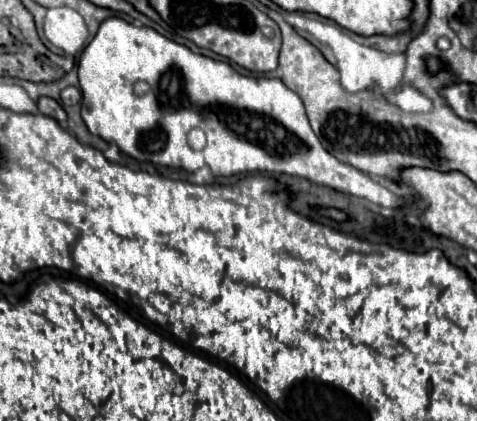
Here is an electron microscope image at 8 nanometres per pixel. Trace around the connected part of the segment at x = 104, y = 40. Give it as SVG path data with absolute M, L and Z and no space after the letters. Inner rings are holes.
M108 17L106 21L102 21L98 33L80 55L78 81L82 89L80 113L88 131L108 143L116 143L122 153L138 161L148 161L164 167L182 167L190 173L208 167L218 177L250 171L286 173L310 179L312 183L326 185L336 191L364 197L382 207L396 209L406 205L402 197L372 181L366 173L332 157L332 153L322 147L320 139L312 131L300 97L292 93L292 89L288 89L280 79L244 77L236 73L228 63L192 53L186 45L160 35L152 27L136 27L120 17ZM194 127L204 129L206 133L206 147L202 151L194 151L188 145L186 137Z

